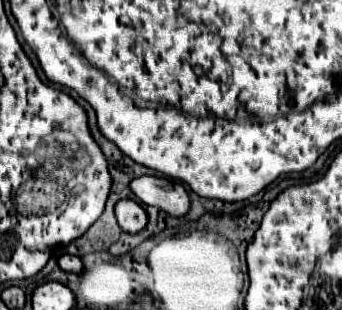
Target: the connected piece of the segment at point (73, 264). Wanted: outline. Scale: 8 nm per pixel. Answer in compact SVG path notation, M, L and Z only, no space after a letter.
M70 254L60 256L60 258L58 258L58 266L60 266L62 270L66 270L66 272L76 272L76 274L80 274L82 268L84 268L82 258L80 258L80 256L70 256Z

